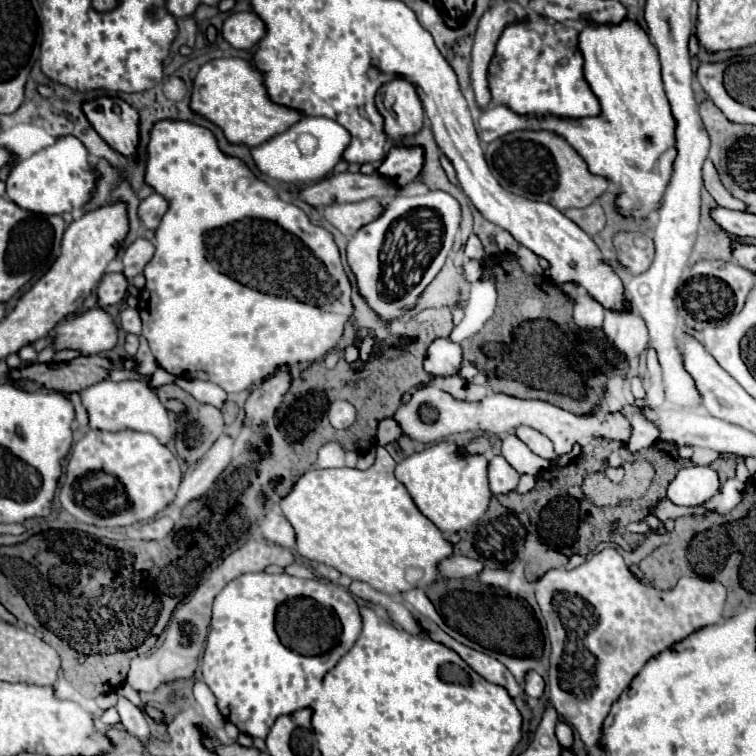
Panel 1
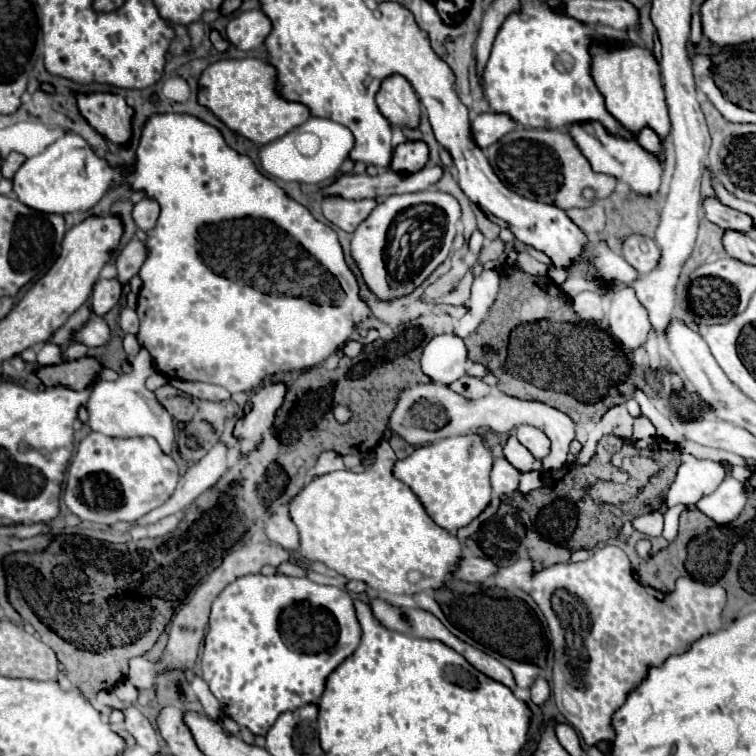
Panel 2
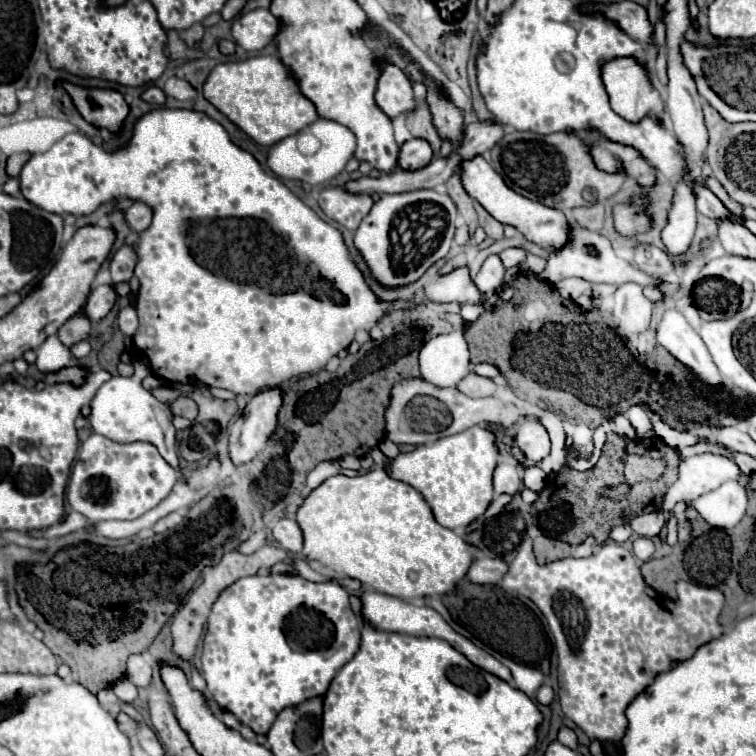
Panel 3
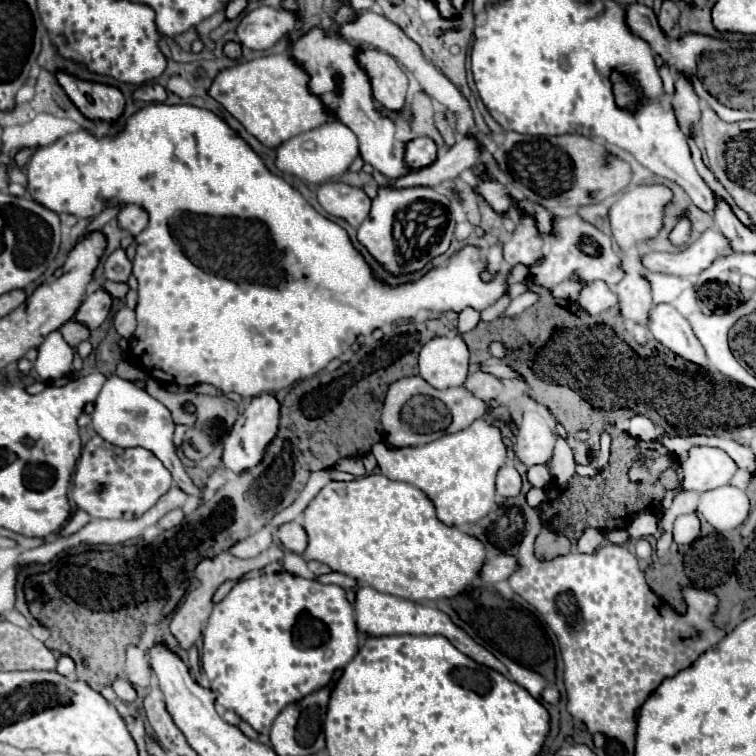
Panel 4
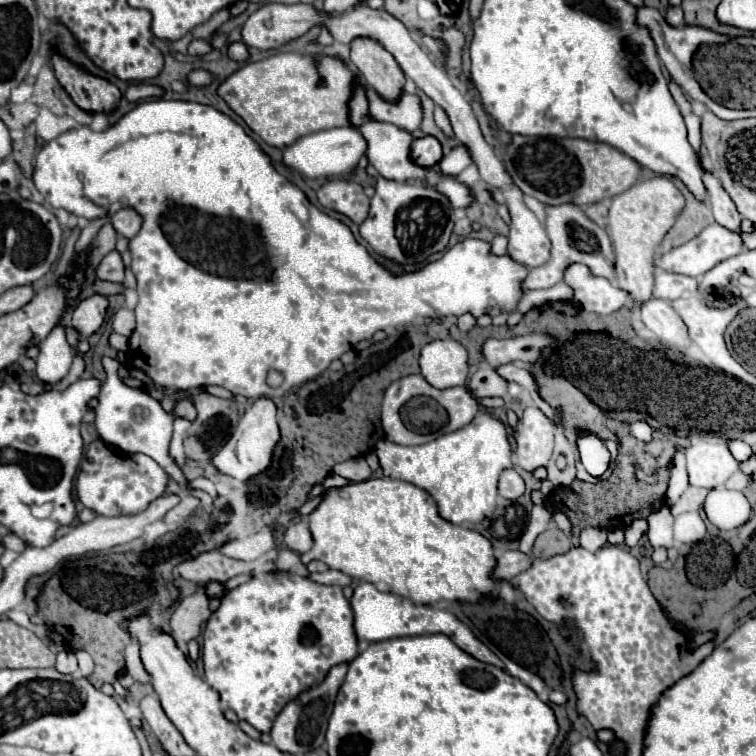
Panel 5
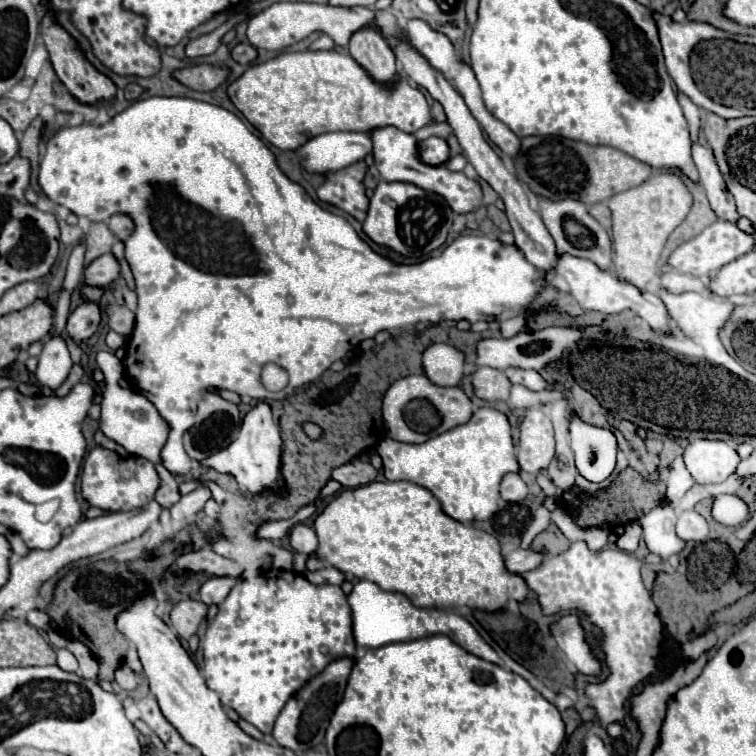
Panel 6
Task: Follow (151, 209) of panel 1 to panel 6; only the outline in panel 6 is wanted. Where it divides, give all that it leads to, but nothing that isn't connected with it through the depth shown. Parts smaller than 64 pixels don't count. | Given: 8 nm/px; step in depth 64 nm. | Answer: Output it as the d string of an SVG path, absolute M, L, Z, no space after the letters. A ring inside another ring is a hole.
M116 214L116 216L112 216L112 218L110 218L110 222L108 222L108 228L112 230L112 234L114 234L116 238L120 238L120 240L126 240L126 238L132 234L132 228L134 228L134 224L132 224L132 220L130 220L128 216Z

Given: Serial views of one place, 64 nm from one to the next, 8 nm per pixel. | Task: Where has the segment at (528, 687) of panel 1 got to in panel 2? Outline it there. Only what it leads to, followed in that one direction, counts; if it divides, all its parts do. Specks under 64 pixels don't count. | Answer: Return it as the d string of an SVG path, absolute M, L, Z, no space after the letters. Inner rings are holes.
M538 678L530 692L532 692L532 702L534 704L544 704L548 700L548 696L550 696L550 686L548 686L548 682L544 678Z

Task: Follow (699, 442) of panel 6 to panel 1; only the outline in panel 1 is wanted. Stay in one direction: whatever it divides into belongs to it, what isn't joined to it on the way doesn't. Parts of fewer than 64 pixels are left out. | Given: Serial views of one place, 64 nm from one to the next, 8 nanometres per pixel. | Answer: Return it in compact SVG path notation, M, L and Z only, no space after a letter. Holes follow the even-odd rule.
M692 464L682 468L668 486L668 500L676 506L702 506L720 488L718 472L710 466Z

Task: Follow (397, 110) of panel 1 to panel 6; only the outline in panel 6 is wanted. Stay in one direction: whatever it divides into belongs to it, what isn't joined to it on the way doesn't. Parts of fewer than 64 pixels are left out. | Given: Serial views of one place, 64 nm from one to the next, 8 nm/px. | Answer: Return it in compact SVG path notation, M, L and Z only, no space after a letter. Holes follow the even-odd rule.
M364 26L350 38L352 58L368 70L368 74L378 82L390 82L396 76L396 54L388 40L382 36L380 28Z

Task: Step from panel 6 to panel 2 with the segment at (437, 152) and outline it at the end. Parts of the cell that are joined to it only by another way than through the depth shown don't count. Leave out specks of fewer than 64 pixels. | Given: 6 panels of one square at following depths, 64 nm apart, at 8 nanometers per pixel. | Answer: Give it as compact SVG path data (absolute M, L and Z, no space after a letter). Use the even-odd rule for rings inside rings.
M420 140L404 142L394 148L392 170L396 172L418 172L428 164L428 146Z

